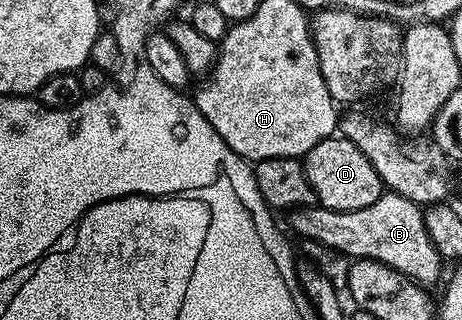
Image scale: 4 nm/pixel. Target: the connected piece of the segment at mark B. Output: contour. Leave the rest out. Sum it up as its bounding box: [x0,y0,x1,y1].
[288,190,443,286]

